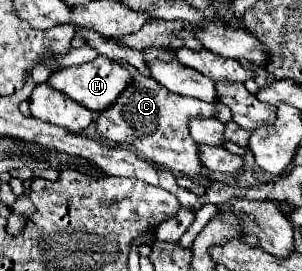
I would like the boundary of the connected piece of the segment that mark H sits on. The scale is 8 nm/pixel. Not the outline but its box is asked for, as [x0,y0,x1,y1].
[47,55,131,111]

